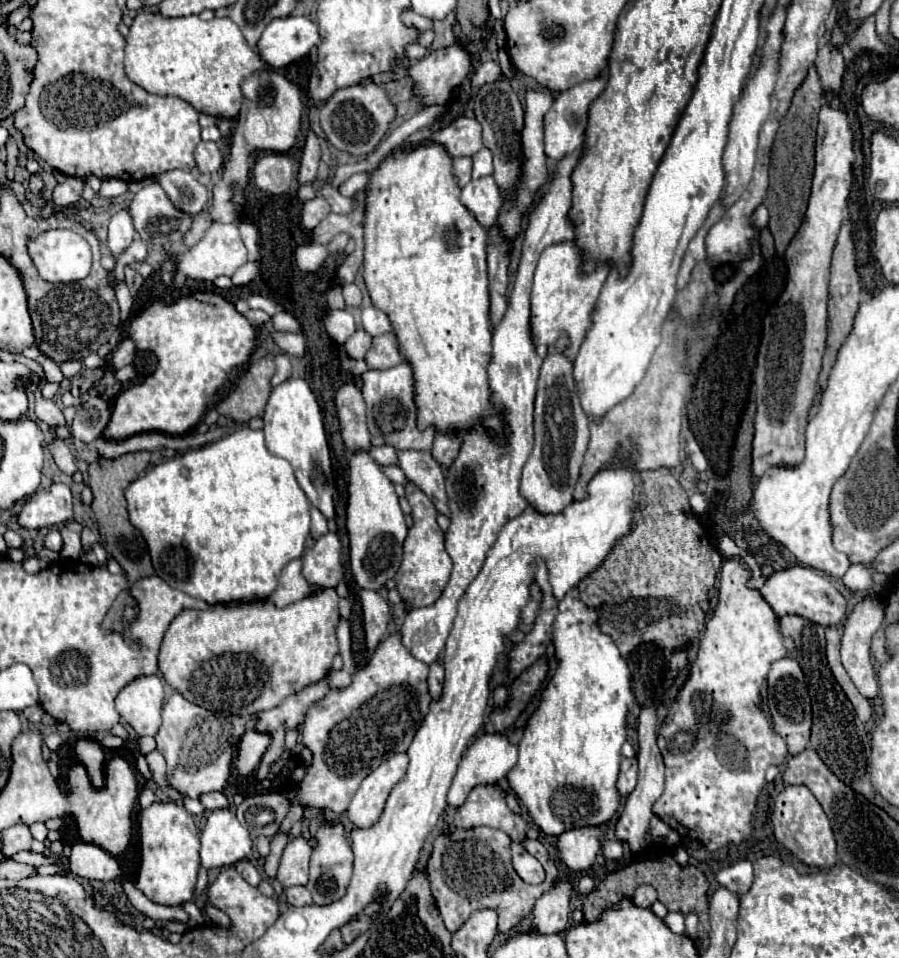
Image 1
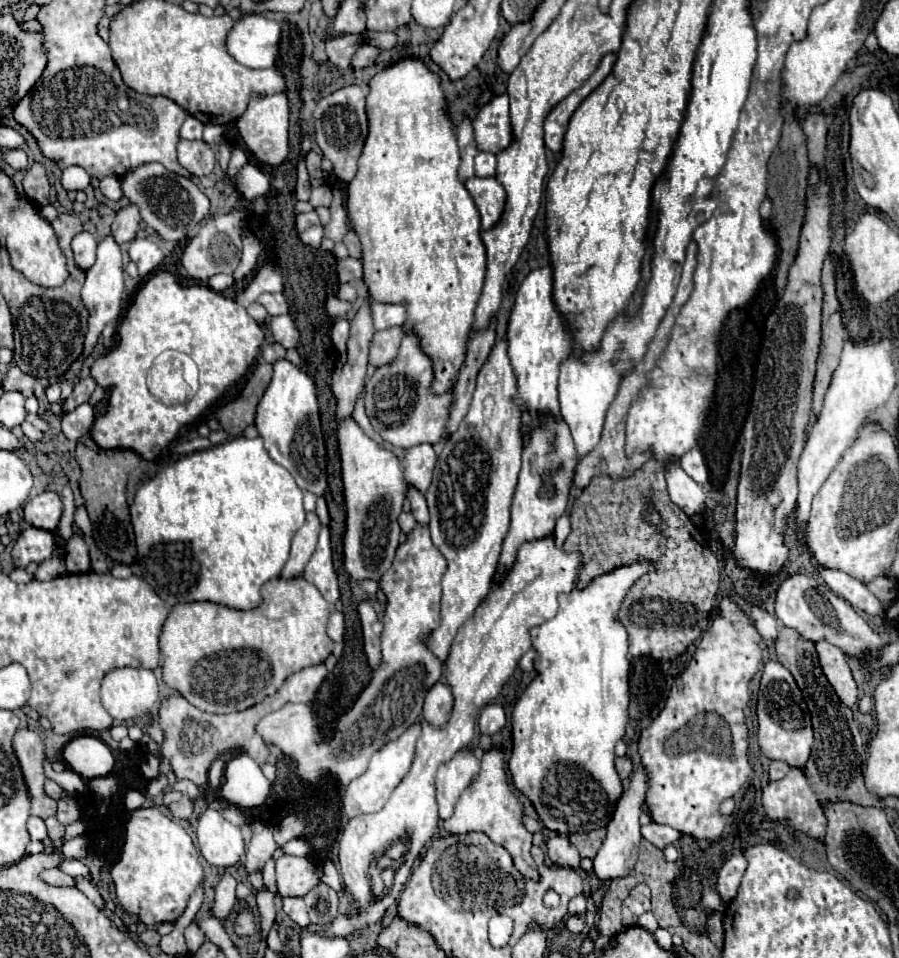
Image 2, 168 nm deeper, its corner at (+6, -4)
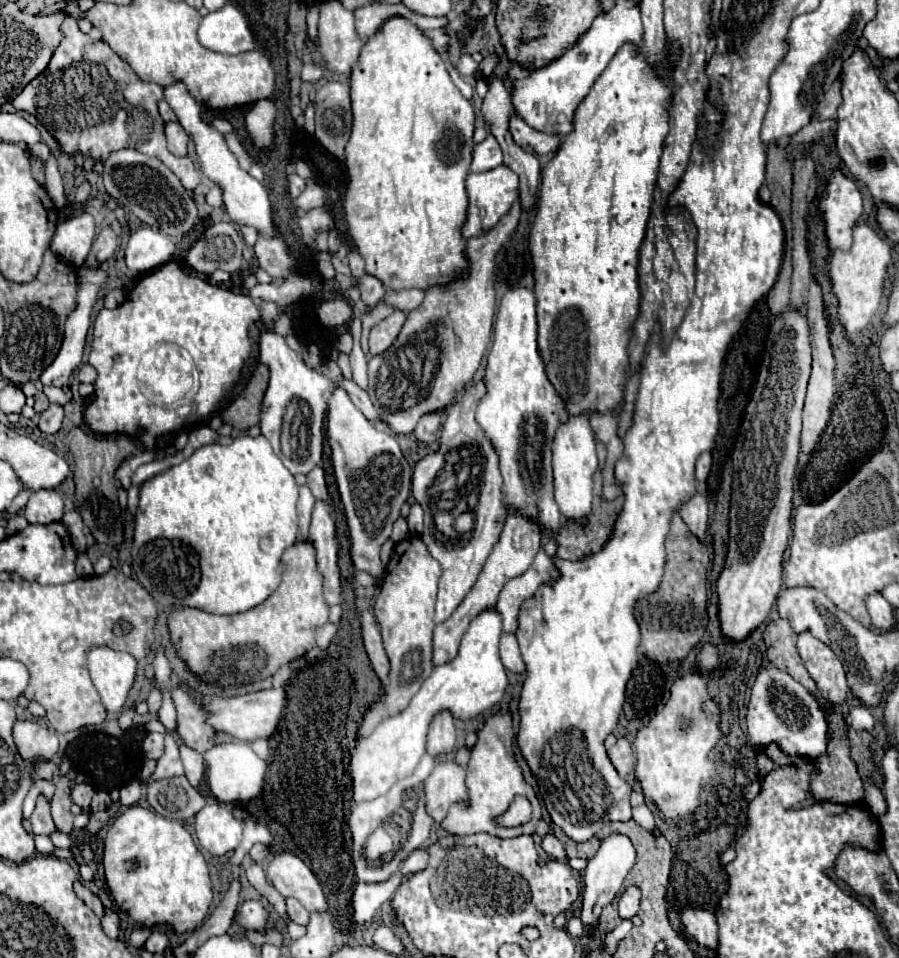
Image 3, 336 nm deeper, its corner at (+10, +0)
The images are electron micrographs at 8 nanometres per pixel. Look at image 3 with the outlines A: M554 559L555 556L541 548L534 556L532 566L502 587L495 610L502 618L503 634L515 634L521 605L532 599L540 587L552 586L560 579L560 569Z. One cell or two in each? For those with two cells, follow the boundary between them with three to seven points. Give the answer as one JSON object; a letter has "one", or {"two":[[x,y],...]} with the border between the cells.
{"A":"one"}

